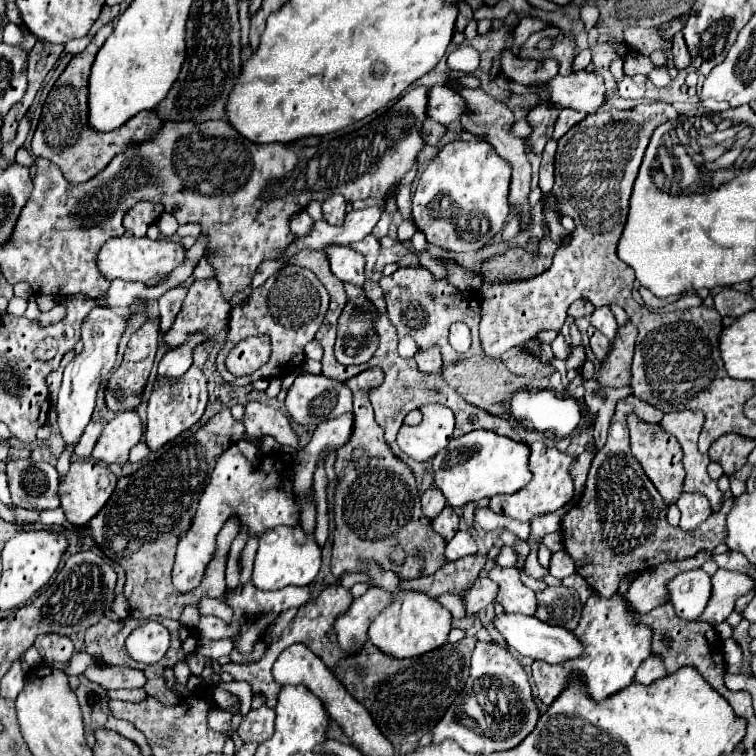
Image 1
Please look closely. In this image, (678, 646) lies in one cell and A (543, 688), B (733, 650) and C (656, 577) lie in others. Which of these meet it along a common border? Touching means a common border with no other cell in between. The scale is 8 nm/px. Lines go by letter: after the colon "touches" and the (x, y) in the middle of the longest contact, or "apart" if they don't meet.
A: touches (651, 632)
B: touches (723, 655)
C: touches (652, 609)

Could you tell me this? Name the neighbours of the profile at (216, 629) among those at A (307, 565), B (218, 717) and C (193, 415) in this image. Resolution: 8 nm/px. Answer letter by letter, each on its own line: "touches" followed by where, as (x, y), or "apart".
A: touches (276, 589)
B: apart
C: apart

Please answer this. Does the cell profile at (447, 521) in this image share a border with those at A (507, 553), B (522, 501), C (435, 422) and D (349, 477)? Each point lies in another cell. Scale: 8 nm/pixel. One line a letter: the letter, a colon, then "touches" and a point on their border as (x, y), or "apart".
A: apart
B: apart
C: apart
D: touches (437, 533)

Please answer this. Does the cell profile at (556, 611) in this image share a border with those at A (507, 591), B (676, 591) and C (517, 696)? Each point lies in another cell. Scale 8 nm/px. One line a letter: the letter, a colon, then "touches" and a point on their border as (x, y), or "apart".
A: touches (536, 603)
B: apart
C: apart

